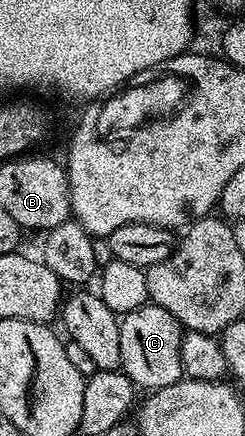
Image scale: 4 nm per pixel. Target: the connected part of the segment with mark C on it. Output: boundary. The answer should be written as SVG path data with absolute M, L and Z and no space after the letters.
M149 301L141 309L122 316L119 320L121 333L121 370L131 378L136 388L158 389L178 383L184 378L181 365L181 341L185 328L173 313Z

